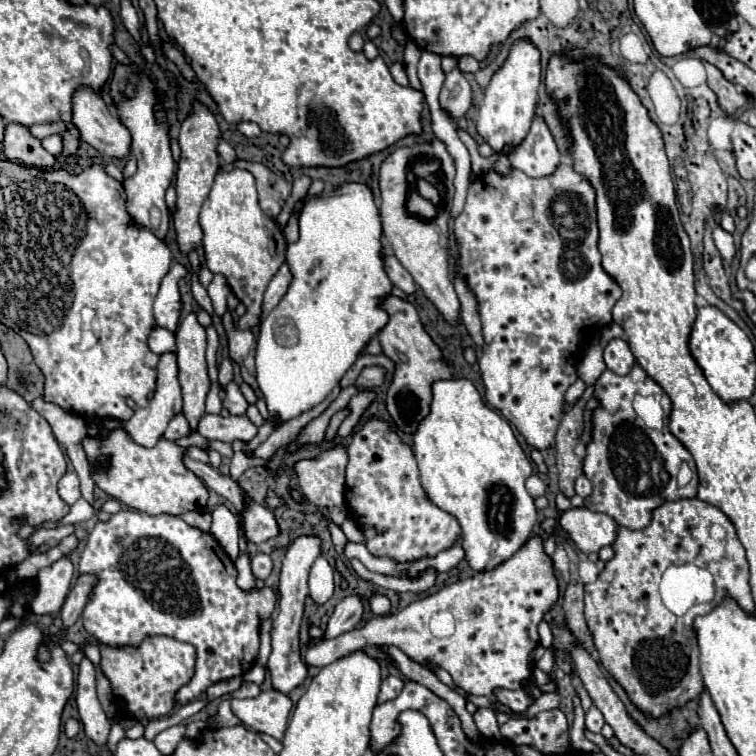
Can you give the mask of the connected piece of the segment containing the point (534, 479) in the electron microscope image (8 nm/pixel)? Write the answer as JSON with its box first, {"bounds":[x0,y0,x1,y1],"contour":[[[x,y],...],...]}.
{"bounds":[525,475,545,497],"contour":[[[531,475],[525,485],[527,485],[527,491],[531,497],[541,497],[545,493],[545,483],[537,475]]]}

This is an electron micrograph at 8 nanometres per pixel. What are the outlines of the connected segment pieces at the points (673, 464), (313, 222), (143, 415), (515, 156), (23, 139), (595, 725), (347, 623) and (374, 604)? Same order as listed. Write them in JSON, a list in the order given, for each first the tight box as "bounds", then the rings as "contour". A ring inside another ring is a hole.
[{"bounds":[583,363,699,529],"contour":[[[637,363],[627,375],[615,375],[613,371],[605,369],[595,383],[595,399],[599,401],[599,407],[593,411],[591,443],[587,445],[587,455],[583,459],[583,473],[593,483],[593,493],[585,499],[587,509],[605,513],[627,529],[643,529],[651,523],[651,511],[655,511],[655,507],[663,505],[665,501],[697,495],[699,479],[695,473],[695,461],[683,443],[679,443],[679,439],[669,431],[671,399]],[[635,393],[659,393],[663,397],[665,423],[661,431],[649,429],[635,415],[631,405]],[[683,463],[691,467],[693,479],[689,485],[679,487],[677,473]]]},{"bounds":[255,183,393,421],"contour":[[[343,183],[327,195],[305,195],[301,197],[301,203],[297,217],[299,241],[287,247],[287,263],[293,281],[287,295],[261,321],[255,353],[257,385],[265,395],[269,413],[279,415],[281,421],[289,421],[303,411],[309,411],[333,391],[367,343],[387,325],[387,313],[381,303],[393,289],[383,263],[385,247],[381,243],[381,215],[367,185]]]},{"bounds":[121,353,183,447],"contour":[[[165,353],[161,355],[161,361],[159,361],[159,375],[157,375],[157,389],[155,389],[155,395],[153,399],[149,401],[147,407],[143,409],[135,409],[133,417],[129,421],[125,421],[121,425],[123,431],[127,431],[127,435],[137,443],[137,445],[143,445],[143,447],[155,447],[155,443],[161,439],[161,435],[165,433],[169,421],[179,415],[183,411],[183,403],[181,403],[181,387],[177,383],[177,357],[173,353]]]},{"bounds":[507,117,561,179],"contour":[[[541,117],[533,119],[525,141],[507,157],[515,169],[537,179],[553,175],[561,165],[561,153],[557,151],[557,145]]]},{"bounds":[5,123,57,169],"contour":[[[9,123],[5,125],[5,157],[9,161],[21,163],[25,167],[53,169],[57,159],[41,147],[41,141],[35,139],[25,125]]]},{"bounds":[585,705,605,733],"contour":[[[591,705],[591,709],[585,713],[585,727],[593,733],[599,733],[603,729],[603,725],[605,725],[605,719],[603,719],[601,711],[595,705]]]},{"bounds":[325,595,363,639],"contour":[[[349,595],[345,597],[333,611],[327,631],[325,631],[325,639],[333,639],[337,635],[343,635],[351,629],[355,629],[355,625],[361,621],[363,617],[363,601],[357,595]]]},{"bounds":[371,595,391,615],"contour":[[[375,595],[375,597],[371,597],[371,611],[375,613],[375,615],[387,615],[389,613],[389,609],[391,609],[391,603],[389,603],[389,599],[387,597],[381,597],[381,595]]]}]

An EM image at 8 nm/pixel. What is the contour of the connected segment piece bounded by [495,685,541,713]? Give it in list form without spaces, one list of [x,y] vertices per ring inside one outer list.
[[[535,685],[531,687],[529,693],[525,689],[519,689],[517,691],[497,689],[495,691],[495,699],[501,701],[501,703],[505,703],[507,707],[511,707],[515,713],[524,712],[540,695],[541,691]]]

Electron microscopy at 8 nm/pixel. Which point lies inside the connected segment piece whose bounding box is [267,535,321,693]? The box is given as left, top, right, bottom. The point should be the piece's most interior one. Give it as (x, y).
(287, 670)

